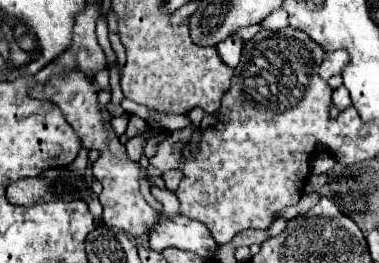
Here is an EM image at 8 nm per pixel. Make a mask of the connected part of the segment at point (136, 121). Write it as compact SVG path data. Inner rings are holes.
M130 115L130 123L128 123L128 129L126 129L128 139L136 137L138 133L144 133L144 129L148 129L148 123L144 119L140 119L138 115Z

